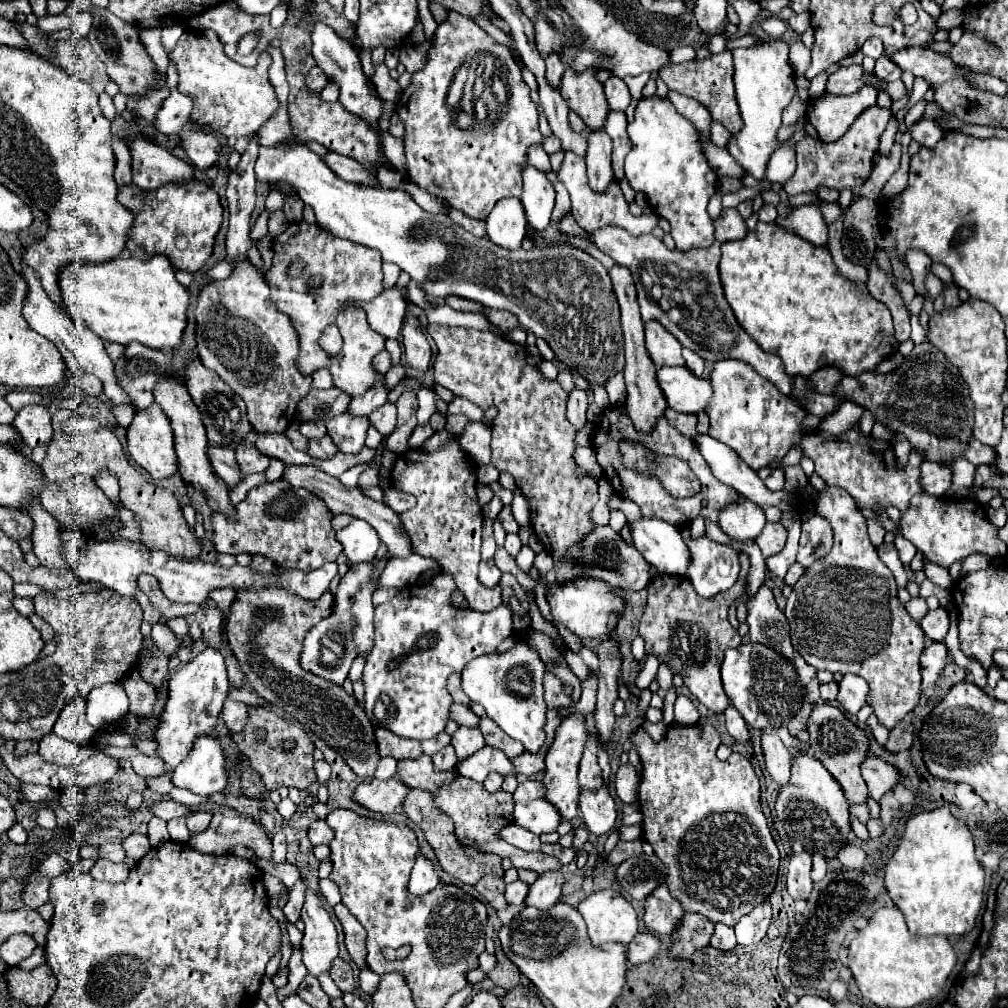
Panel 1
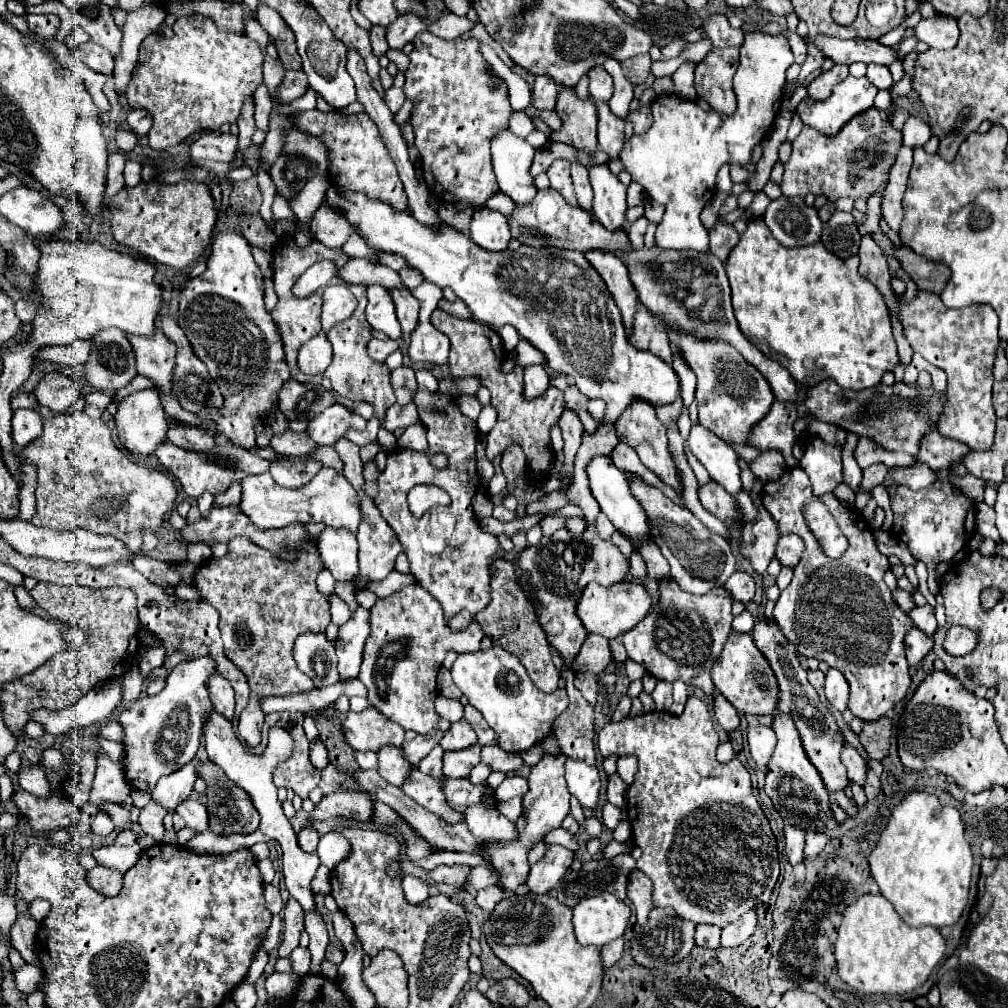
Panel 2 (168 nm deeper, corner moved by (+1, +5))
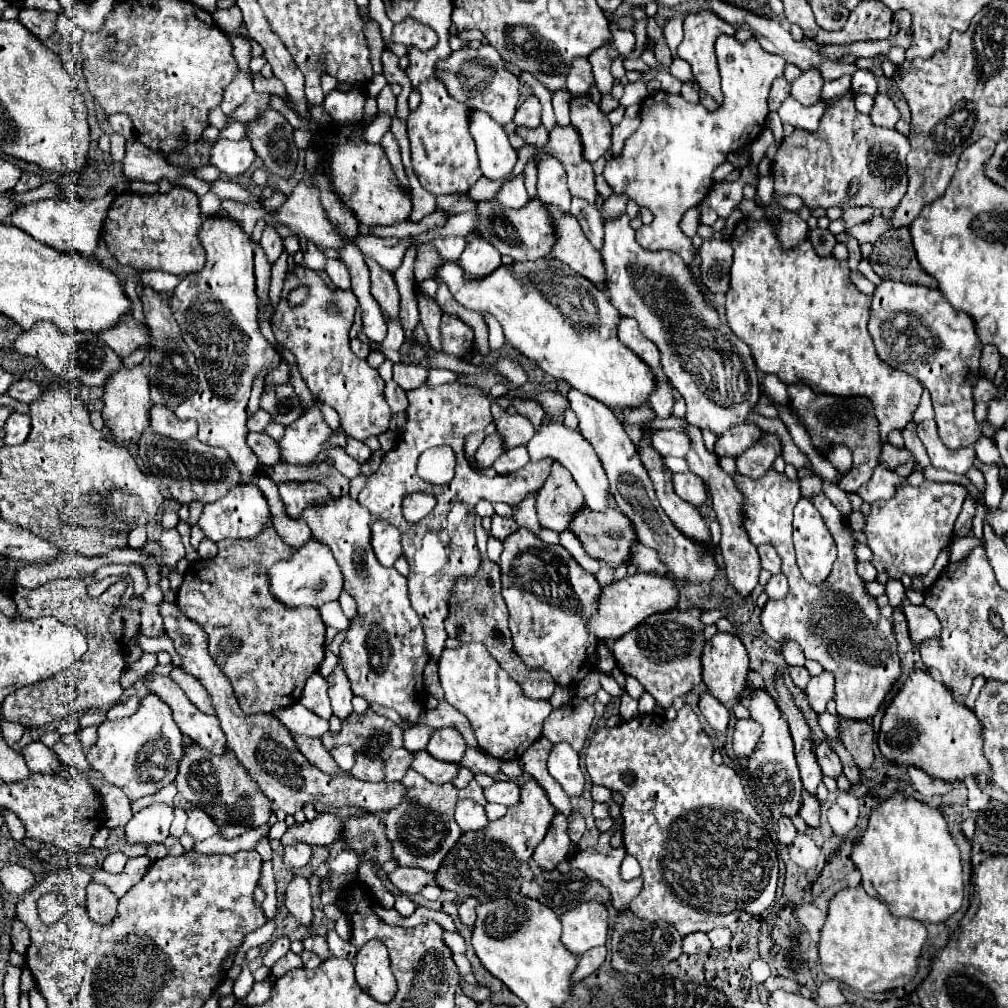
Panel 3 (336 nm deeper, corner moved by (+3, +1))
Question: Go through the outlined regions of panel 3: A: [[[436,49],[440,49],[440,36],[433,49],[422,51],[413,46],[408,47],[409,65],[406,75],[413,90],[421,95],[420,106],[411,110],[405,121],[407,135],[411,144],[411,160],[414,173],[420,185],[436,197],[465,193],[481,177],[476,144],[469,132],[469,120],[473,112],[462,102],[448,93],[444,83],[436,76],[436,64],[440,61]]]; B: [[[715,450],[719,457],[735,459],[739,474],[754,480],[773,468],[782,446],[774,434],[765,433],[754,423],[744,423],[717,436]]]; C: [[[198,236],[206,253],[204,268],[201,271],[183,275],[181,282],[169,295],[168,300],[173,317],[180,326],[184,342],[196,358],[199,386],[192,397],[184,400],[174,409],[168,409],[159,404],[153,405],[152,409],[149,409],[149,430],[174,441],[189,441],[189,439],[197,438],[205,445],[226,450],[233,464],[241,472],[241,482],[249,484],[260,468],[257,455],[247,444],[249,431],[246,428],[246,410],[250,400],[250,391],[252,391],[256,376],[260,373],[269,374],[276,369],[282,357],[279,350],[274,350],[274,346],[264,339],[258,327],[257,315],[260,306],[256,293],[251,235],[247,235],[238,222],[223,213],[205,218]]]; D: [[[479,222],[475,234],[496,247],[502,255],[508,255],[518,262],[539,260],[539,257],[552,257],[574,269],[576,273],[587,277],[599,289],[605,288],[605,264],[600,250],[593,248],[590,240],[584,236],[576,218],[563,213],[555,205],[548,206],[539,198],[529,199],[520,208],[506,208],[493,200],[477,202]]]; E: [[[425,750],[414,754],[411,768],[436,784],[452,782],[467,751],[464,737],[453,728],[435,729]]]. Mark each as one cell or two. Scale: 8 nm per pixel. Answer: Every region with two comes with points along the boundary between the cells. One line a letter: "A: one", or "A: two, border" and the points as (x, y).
A: one
B: two, border (767, 434), (764, 434), (735, 459)
C: two, border (173, 409), (173, 412), (180, 419), (189, 418), (196, 423), (198, 427), (197, 437)
D: two, border (549, 206), (548, 210), (553, 220), (556, 238), (549, 251), (549, 255)
E: two, border (424, 750), (427, 750), (436, 759), (447, 760), (450, 763), (460, 763)

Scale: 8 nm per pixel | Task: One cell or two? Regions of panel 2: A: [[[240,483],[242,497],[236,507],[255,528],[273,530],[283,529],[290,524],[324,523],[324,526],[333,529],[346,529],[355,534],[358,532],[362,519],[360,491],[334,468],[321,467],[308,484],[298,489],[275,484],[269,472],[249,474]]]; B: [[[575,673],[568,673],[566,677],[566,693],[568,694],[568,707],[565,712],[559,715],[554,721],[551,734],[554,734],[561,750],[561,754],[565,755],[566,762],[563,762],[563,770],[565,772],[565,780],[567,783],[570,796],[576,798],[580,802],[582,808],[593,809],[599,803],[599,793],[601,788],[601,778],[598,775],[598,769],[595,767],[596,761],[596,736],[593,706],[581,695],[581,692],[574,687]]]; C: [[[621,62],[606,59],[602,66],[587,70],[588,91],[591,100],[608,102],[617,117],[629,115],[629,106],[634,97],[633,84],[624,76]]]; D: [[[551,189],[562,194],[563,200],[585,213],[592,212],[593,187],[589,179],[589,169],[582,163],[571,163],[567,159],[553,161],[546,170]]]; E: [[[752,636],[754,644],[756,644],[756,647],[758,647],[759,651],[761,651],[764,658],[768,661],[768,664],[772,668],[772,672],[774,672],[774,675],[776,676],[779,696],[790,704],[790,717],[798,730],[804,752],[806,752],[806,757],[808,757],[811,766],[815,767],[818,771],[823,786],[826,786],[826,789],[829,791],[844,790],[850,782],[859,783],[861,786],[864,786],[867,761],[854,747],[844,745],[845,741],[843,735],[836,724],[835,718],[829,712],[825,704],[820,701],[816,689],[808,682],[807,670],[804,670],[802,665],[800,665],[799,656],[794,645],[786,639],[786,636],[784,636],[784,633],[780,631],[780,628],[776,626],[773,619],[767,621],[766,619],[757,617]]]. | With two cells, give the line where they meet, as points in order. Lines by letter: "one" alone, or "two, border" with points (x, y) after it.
A: one
B: two, border (566, 757), (578, 758), (594, 766)
C: two, border (602, 66), (612, 80), (612, 91), (608, 101)
D: two, border (571, 163), (570, 178), (578, 206)
E: two, border (844, 745), (838, 758), (849, 782)

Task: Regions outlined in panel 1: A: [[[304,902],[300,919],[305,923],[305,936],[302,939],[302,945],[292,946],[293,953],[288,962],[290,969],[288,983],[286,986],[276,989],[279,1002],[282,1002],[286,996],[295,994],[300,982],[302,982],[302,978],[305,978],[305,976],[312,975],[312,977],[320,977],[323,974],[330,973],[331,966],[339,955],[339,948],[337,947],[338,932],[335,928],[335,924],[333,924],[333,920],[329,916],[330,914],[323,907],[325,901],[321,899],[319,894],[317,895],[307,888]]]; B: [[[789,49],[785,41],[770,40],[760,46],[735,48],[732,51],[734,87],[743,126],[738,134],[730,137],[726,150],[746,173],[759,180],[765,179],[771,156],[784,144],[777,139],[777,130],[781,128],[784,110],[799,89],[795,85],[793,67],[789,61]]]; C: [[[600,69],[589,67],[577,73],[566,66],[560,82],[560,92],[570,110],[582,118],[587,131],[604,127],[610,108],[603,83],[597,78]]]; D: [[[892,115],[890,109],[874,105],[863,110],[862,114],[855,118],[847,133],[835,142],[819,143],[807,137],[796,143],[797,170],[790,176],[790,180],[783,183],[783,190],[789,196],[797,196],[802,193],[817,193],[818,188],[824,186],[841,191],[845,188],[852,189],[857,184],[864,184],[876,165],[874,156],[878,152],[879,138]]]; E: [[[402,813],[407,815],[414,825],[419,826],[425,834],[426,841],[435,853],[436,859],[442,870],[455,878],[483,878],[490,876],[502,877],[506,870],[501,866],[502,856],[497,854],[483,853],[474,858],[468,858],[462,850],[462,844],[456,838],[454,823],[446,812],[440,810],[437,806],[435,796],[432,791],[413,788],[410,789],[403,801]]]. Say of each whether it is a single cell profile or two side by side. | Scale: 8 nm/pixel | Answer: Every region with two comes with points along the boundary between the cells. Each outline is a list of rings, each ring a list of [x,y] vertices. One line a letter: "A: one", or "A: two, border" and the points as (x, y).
A: two, border (300, 945), (301, 961), (308, 974)
B: one
C: one
D: one
E: one

